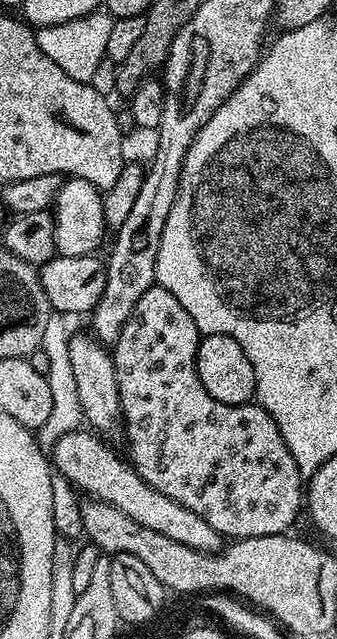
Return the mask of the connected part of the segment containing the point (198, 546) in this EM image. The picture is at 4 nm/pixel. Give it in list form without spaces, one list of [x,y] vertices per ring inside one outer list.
[[[79,428],[66,433],[50,453],[50,462],[55,473],[60,474],[72,486],[77,486],[89,499],[105,502],[130,516],[130,520],[138,520],[145,528],[154,528],[154,532],[162,532],[162,536],[170,536],[170,540],[178,540],[178,544],[186,544],[186,548],[194,548],[203,554],[214,554],[225,545],[223,534],[216,531],[198,512],[170,500],[162,492],[158,492],[123,457],[120,458],[111,450],[105,439]]]

